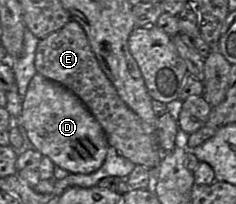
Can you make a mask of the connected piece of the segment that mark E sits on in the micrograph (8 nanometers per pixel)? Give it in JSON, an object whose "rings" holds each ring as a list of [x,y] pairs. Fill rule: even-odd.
{"rings":[[[73,18],[61,29],[39,39],[35,61],[38,73],[73,92],[101,125],[108,145],[135,165],[157,168],[162,151],[155,136],[147,134],[139,116],[119,97],[101,69],[82,26]]]}

